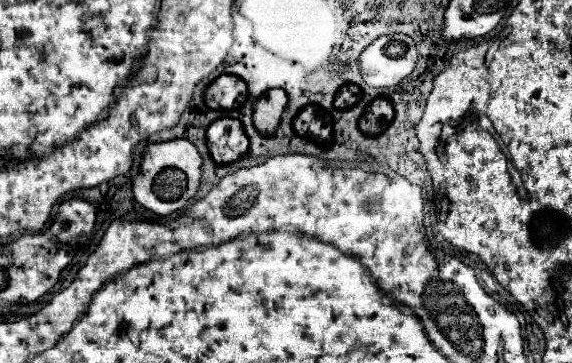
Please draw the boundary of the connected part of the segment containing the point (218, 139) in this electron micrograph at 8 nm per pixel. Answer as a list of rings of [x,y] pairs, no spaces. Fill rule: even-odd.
[[[221,117],[207,129],[207,145],[215,163],[235,163],[249,151],[249,139],[239,119]]]

